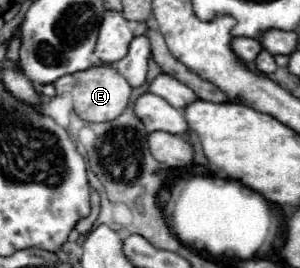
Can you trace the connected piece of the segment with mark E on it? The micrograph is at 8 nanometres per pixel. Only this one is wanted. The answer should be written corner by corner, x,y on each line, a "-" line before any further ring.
109,64
93,66
93,68
85,70
85,72
67,74
63,78
59,78
53,86
55,86
59,96
69,94
73,98
73,108
75,108
77,116
87,120
87,122
109,122
109,120
115,120
119,114
123,114
123,110
129,104
129,96
131,96
129,82

